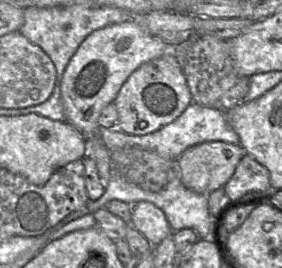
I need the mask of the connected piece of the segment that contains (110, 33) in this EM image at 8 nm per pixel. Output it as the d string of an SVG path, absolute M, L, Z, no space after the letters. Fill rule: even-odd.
M133 19L113 24L93 31L80 44L67 64L61 81L61 98L65 121L78 129L85 139L85 155L96 162L102 182L107 183L111 177L110 151L105 146L100 133L98 118L102 109L113 102L121 86L133 71L142 64L160 57L170 49L170 45L160 37L154 36Z

